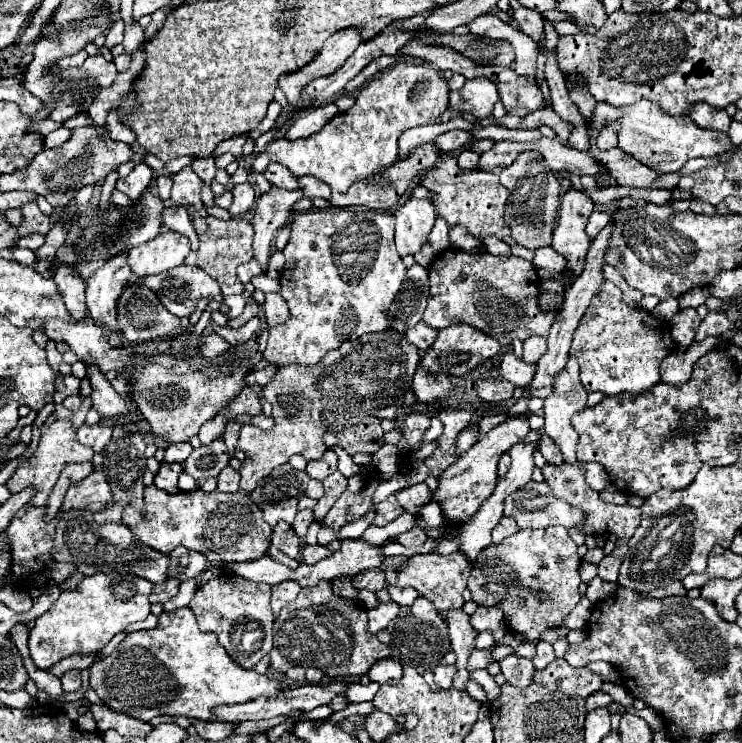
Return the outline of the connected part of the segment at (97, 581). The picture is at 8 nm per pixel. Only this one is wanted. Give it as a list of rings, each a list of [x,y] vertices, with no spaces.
[[[94,574],[84,576],[74,590],[64,590],[52,608],[34,622],[30,630],[30,656],[40,670],[48,670],[62,658],[72,654],[96,654],[118,632],[150,614],[148,596],[154,584],[140,576],[126,574]]]

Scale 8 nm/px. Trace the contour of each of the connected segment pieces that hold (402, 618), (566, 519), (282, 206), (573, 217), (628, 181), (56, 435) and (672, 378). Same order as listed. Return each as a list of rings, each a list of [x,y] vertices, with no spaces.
[[[418,596],[412,606],[400,608],[400,614],[388,624],[388,632],[392,634],[392,642],[390,642],[392,658],[402,666],[412,664],[412,666],[422,666],[426,670],[432,670],[444,658],[444,654],[452,650],[446,622],[440,618],[434,604],[422,596]]]
[[[530,480],[524,488],[510,494],[504,502],[504,514],[514,518],[520,528],[548,528],[548,526],[584,526],[584,512],[570,506],[566,500],[552,496],[548,484]]]
[[[272,186],[266,194],[260,194],[254,206],[252,224],[254,224],[254,260],[260,262],[264,268],[268,266],[270,258],[270,242],[278,228],[282,228],[292,212],[290,206],[298,202],[304,194],[300,190],[284,190]]]
[[[570,190],[562,196],[560,218],[554,230],[552,248],[566,258],[566,270],[576,272],[576,278],[584,268],[584,258],[590,248],[590,238],[584,228],[592,210],[594,202],[586,196],[586,192]]]
[[[590,136],[592,148],[590,152],[608,168],[610,176],[616,178],[620,186],[634,186],[634,188],[650,188],[654,180],[658,180],[658,172],[652,172],[652,168],[642,166],[638,160],[622,152],[620,148],[612,148],[608,152],[602,152],[596,148],[596,136]]]
[[[56,420],[54,424],[44,426],[44,436],[40,438],[38,448],[34,450],[34,454],[30,458],[26,458],[22,464],[18,464],[12,478],[6,482],[6,488],[12,494],[16,494],[16,492],[32,486],[32,488],[36,488],[36,492],[26,506],[44,506],[62,468],[72,462],[92,462],[92,454],[94,454],[92,448],[88,448],[76,440],[76,430],[72,426],[72,420]]]
[[[708,336],[702,342],[694,342],[684,352],[672,352],[670,356],[666,356],[664,362],[662,362],[662,368],[660,368],[662,382],[672,384],[672,386],[684,384],[690,378],[696,360],[700,360],[700,356],[716,350],[716,346],[718,346],[718,338]]]

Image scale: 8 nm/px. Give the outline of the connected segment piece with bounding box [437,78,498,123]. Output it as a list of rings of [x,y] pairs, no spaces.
[[[488,78],[468,80],[462,90],[450,92],[450,106],[447,107],[437,123],[447,122],[453,111],[470,112],[480,120],[490,118],[496,102],[498,102],[498,90]]]

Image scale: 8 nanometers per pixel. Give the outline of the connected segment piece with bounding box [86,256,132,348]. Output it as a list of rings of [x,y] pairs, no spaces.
[[[116,256],[116,260],[110,258],[102,268],[98,268],[86,284],[88,312],[90,316],[94,316],[96,324],[108,326],[110,344],[114,348],[128,346],[122,340],[122,334],[118,330],[116,304],[118,304],[118,292],[124,288],[124,284],[130,278],[132,278],[132,272],[128,268],[126,256]]]

